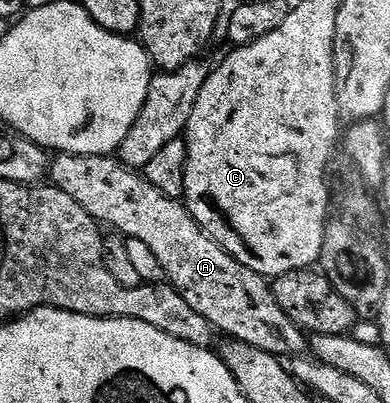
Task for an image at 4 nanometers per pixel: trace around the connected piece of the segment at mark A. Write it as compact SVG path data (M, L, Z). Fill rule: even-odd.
M58 154L50 162L49 177L56 188L67 191L98 223L115 227L114 230L127 239L139 239L148 245L163 267L165 281L177 289L179 295L183 295L183 299L187 299L187 303L191 303L191 307L195 307L195 311L203 315L203 319L211 322L218 334L226 333L226 338L242 341L282 359L296 359L310 352L311 345L306 334L283 311L273 294L272 284L251 271L251 267L243 267L239 259L227 255L227 251L223 251L223 247L219 247L219 243L215 243L215 239L211 239L211 235L207 235L203 227L199 227L199 223L181 201L163 195L163 191L153 187L144 174L130 169L111 155L101 157Z

